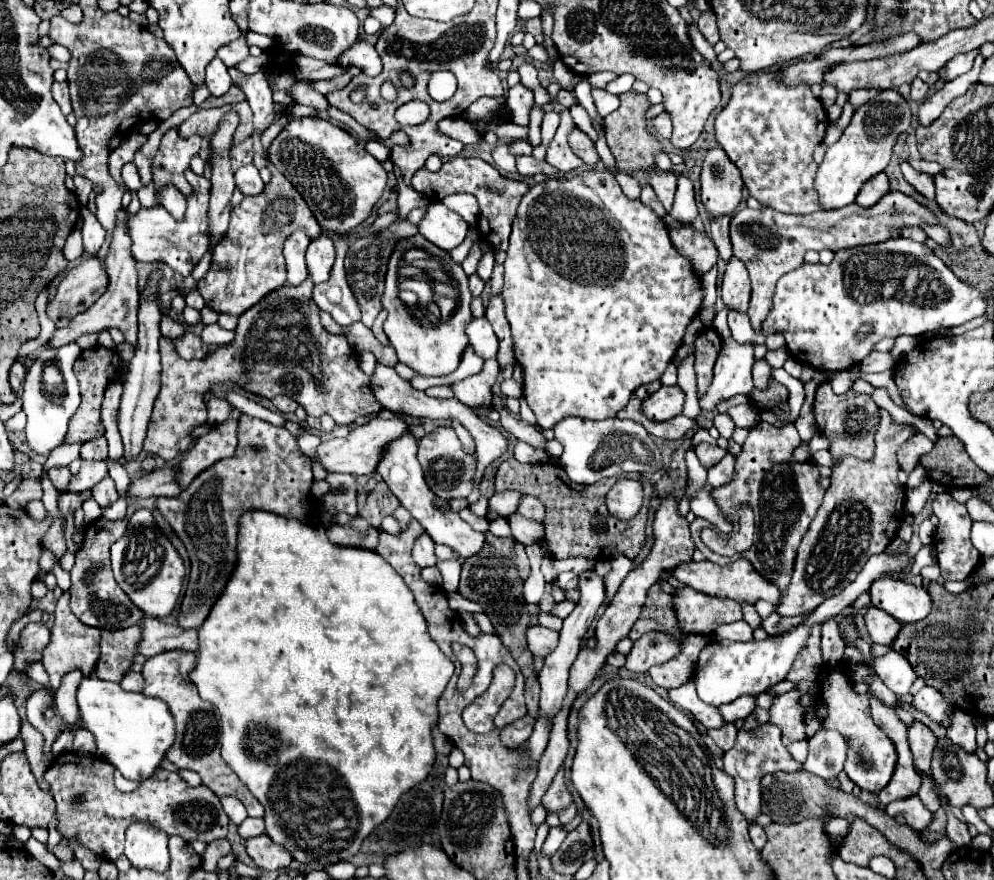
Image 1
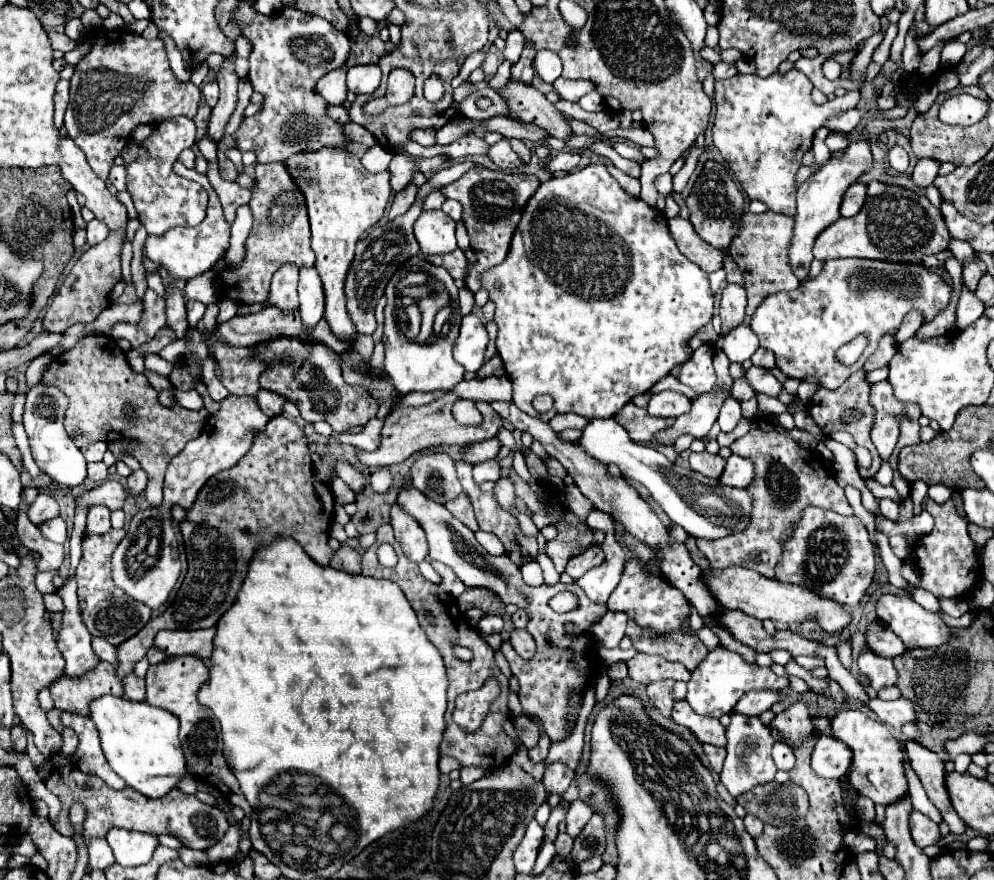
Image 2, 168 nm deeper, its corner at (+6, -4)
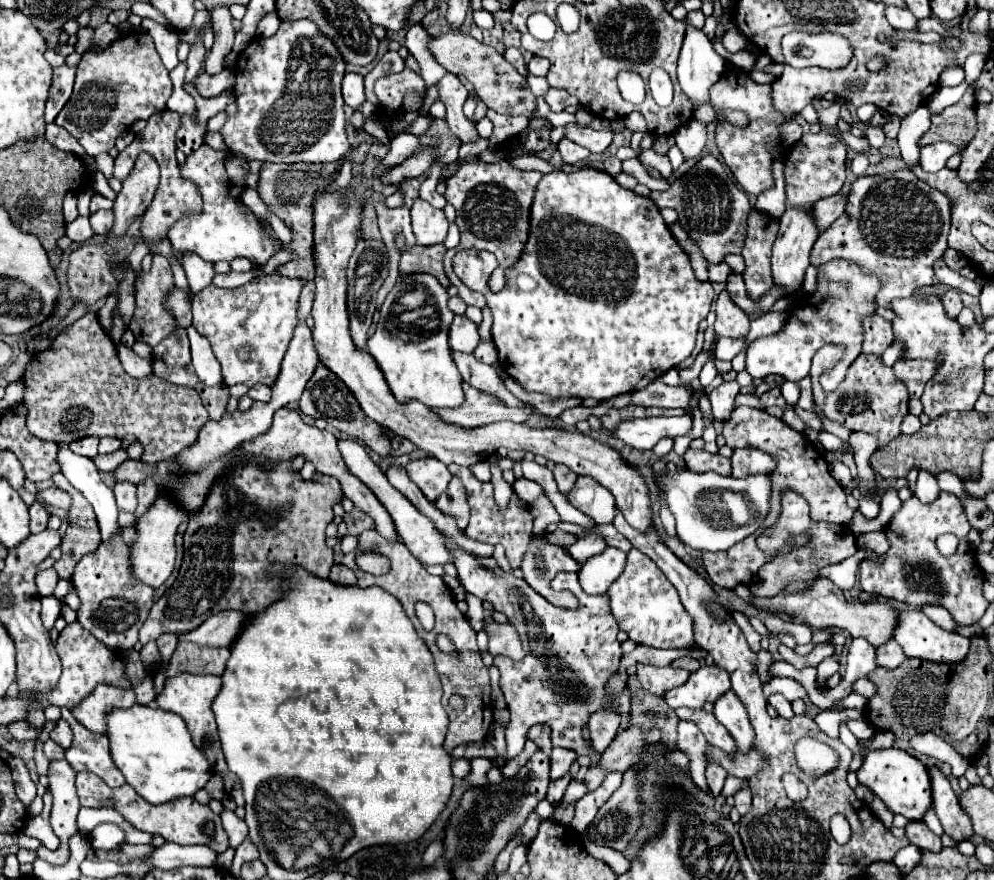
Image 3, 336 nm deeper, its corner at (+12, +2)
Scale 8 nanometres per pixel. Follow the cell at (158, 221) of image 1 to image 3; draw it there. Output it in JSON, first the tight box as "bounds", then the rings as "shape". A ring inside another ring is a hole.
{"bounds":[169,143,279,265],"shape":[[[205,143],[187,157],[187,161],[181,165],[181,173],[185,179],[193,179],[193,183],[201,189],[203,213],[201,215],[187,213],[175,223],[175,227],[171,227],[169,241],[177,257],[185,253],[197,253],[203,261],[209,263],[247,257],[253,263],[261,265],[271,259],[271,255],[279,249],[279,243],[271,241],[261,231],[259,219],[255,215],[243,215],[239,211],[241,193],[245,187],[243,177],[247,171],[249,165],[243,165],[233,153],[213,151]]]}

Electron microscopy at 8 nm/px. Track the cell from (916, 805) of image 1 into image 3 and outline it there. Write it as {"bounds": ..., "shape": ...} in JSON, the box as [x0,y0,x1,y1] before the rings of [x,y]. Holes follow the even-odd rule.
{"bounds":[905,821,941,849],"shape":[[[909,821],[909,825],[905,827],[905,835],[909,839],[909,843],[917,845],[919,849],[941,849],[941,837],[937,837],[935,833],[929,831],[929,827],[925,825],[925,821]]]}

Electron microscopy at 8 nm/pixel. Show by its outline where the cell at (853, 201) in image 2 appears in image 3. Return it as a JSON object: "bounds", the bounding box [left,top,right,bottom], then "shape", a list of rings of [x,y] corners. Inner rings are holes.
{"bounds":[813,191,847,231],"shape":[[[843,191],[831,195],[831,197],[823,197],[813,205],[813,215],[817,225],[821,225],[819,229],[825,231],[839,215],[843,215],[847,207],[847,195]]]}

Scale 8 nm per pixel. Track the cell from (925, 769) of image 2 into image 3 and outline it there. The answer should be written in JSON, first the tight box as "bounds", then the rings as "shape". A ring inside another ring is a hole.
{"bounds":[927,767,973,841],"shape":[[[927,767],[929,779],[931,779],[931,793],[933,793],[933,809],[945,829],[947,835],[951,835],[955,841],[965,841],[973,835],[971,819],[959,809],[959,799],[953,793],[949,779],[937,769]]]}

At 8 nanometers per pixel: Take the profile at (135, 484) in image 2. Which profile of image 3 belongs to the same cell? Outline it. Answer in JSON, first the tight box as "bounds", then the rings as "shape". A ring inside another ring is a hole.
{"bounds":[113,481,137,513],"shape":[[[119,481],[113,487],[113,493],[117,497],[117,507],[123,511],[133,513],[137,507],[137,497],[135,497],[135,485],[131,481]]]}

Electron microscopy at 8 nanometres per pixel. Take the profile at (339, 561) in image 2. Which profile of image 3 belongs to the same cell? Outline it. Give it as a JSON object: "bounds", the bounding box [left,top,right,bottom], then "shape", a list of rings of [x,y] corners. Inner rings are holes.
{"bounds":[329,563,357,585],"shape":[[[335,563],[335,565],[331,567],[329,579],[331,579],[331,581],[337,581],[339,585],[355,585],[355,583],[357,583],[355,573],[353,573],[349,567],[341,565],[341,563]]]}

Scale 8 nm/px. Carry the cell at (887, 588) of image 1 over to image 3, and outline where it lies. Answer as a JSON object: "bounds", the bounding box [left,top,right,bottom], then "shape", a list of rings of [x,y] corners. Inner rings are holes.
{"bounds":[893,609,969,663],"shape":[[[905,609],[905,611],[897,613],[897,625],[893,631],[893,639],[903,647],[905,655],[927,659],[927,661],[937,661],[937,663],[961,661],[969,651],[969,639],[967,637],[961,637],[959,633],[941,629],[921,609]]]}

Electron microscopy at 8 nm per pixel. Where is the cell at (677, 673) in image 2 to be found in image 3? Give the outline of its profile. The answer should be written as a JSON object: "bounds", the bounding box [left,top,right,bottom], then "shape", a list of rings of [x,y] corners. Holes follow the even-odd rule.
{"bounds":[637,663,689,695],"shape":[[[639,663],[637,677],[639,677],[639,683],[643,689],[647,689],[655,695],[663,695],[665,691],[683,685],[689,677],[689,671],[675,669],[675,667],[655,667],[655,665]]]}

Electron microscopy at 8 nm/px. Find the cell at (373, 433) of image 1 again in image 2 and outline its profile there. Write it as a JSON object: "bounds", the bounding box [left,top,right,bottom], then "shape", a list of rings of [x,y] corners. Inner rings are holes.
{"bounds":[359,393,505,467],"shape":[[[447,393],[427,405],[421,407],[397,407],[387,415],[387,421],[383,425],[383,435],[381,435],[381,447],[373,453],[369,451],[359,451],[359,459],[369,465],[369,467],[389,467],[395,463],[403,463],[409,459],[413,453],[419,453],[429,447],[443,447],[443,445],[471,445],[477,441],[485,441],[495,437],[505,425],[503,419],[489,407],[489,403],[477,401],[477,409],[483,415],[481,425],[459,425],[453,417],[453,403],[459,397],[455,393]]]}

